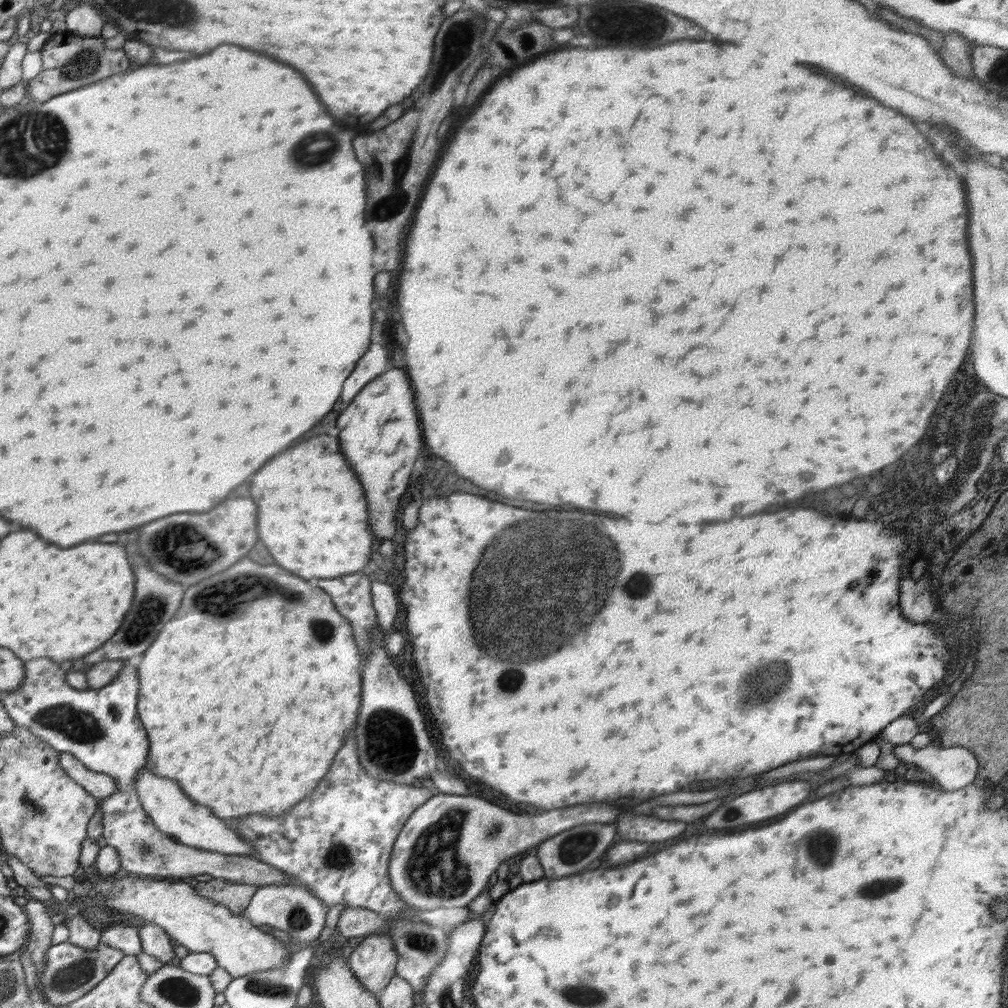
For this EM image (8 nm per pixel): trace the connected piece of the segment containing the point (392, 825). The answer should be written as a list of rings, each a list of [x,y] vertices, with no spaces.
[[[350,736],[342,750],[336,754],[328,774],[324,776],[324,780],[320,780],[312,796],[308,796],[282,816],[250,814],[234,820],[237,824],[237,833],[256,849],[256,858],[259,861],[271,864],[282,872],[296,877],[300,884],[304,883],[328,908],[345,904],[344,910],[368,908],[390,921],[404,920],[403,909],[414,907],[406,905],[391,887],[388,876],[390,855],[396,836],[400,834],[400,828],[412,812],[434,794],[437,794],[436,787],[427,788],[419,783],[406,786],[368,778],[363,766],[358,762],[356,740]]]

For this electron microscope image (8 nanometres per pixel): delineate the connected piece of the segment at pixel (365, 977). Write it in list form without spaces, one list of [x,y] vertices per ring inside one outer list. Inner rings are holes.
[[[382,933],[366,937],[354,951],[347,954],[350,971],[362,987],[377,999],[395,976],[397,962],[392,937]]]

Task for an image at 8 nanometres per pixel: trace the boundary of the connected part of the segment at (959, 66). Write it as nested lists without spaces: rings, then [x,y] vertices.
[[[957,32],[943,35],[939,50],[940,59],[954,76],[972,78],[975,76],[971,63],[972,44]]]

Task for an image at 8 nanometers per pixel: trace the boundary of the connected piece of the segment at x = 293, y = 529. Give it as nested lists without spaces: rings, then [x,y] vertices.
[[[316,436],[308,446],[304,440],[280,452],[252,476],[248,490],[258,506],[258,538],[278,566],[306,580],[354,574],[371,560],[374,538],[368,528],[364,488],[340,454],[339,442],[332,436]]]

